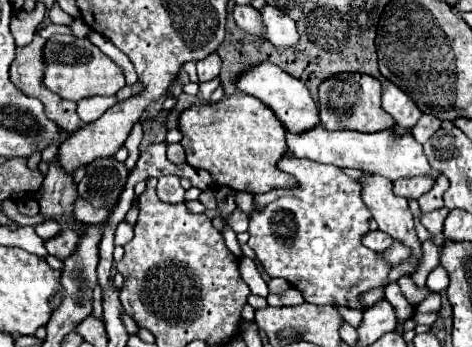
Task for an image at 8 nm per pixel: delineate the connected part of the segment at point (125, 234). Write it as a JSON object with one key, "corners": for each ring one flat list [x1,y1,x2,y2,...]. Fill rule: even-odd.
{"corners":[[121,221,117,231,115,231,115,245,123,247,123,245,127,245,131,241,131,237,133,237,133,227,127,225,125,221]]}

